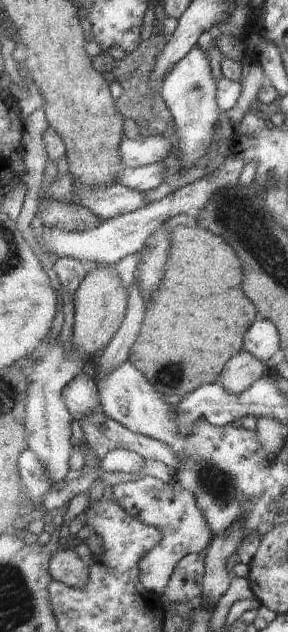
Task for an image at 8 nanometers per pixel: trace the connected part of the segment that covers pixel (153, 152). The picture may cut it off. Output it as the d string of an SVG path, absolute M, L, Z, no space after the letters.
M160 135L134 140L126 138L120 146L123 161L133 169L162 162L175 148L173 140Z

